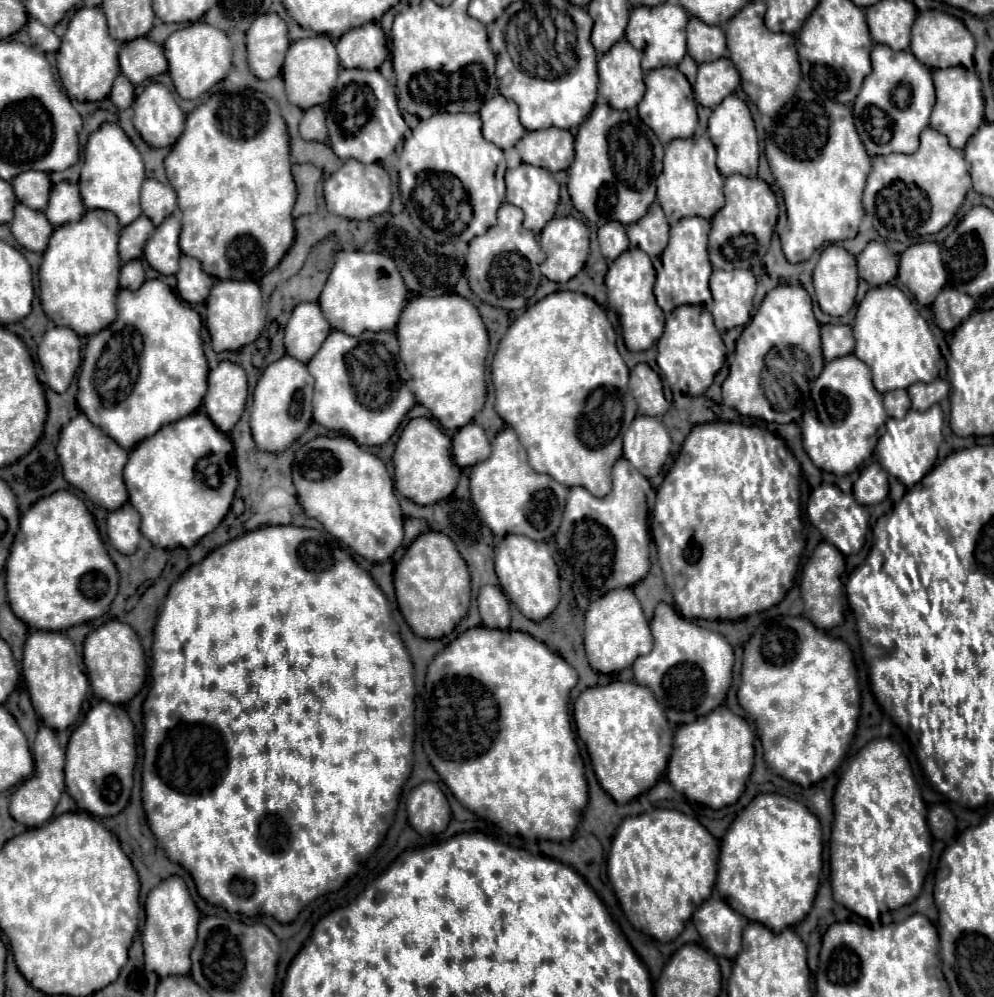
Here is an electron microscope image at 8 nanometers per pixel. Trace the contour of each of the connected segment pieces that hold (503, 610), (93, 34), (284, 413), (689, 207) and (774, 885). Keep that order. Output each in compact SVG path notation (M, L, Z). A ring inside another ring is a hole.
M483 586L477 598L479 612L483 626L507 630L511 624L511 612L509 612L509 600L507 596L495 588L495 586Z
M81 8L71 18L65 36L61 38L61 48L57 52L57 70L63 86L71 98L81 102L97 102L107 98L115 78L119 76L119 44L107 32L107 20L101 8Z
M285 354L277 362L269 364L253 390L251 434L257 448L279 454L285 452L297 438L301 438L311 422L311 396L313 378L303 362Z
M707 136L675 140L665 148L663 172L657 178L657 202L669 220L701 216L711 220L725 206L723 176L715 166L715 146Z
M759 794L735 818L735 822L729 826L721 840L717 892L735 912L779 934L781 930L799 924L811 910L823 868L821 852L823 852L821 824L803 804L779 794Z

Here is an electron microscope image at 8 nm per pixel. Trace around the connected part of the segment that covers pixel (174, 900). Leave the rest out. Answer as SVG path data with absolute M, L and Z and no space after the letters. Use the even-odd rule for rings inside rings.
M171 876L155 886L145 900L145 926L141 930L141 944L145 950L145 970L157 972L161 978L171 974L189 974L189 952L197 938L199 910L181 876Z

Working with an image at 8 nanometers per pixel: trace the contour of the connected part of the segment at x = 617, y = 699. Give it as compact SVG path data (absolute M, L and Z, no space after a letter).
M615 680L607 686L587 688L585 692L581 692L581 696L575 702L575 724L579 738L587 744L599 784L605 788L605 792L613 796L617 804L627 804L629 800L647 792L665 774L671 754L673 730L667 722L667 716L663 714L663 708L659 706L659 702L655 700L655 696L647 686Z

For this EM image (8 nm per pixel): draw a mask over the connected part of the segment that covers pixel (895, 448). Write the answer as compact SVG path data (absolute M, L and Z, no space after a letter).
M937 404L927 412L909 410L903 420L891 418L887 422L887 430L877 442L875 456L887 474L895 476L907 488L913 488L935 466L937 450L939 450L939 444L943 442L941 428L943 428L943 412Z

